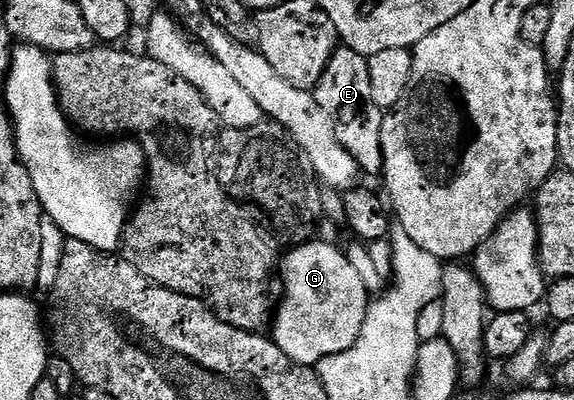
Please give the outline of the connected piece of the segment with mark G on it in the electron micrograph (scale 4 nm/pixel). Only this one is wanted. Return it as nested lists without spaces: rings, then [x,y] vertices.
[[[311,240],[305,242],[302,246],[293,247],[289,252],[290,255],[280,262],[280,278],[282,274],[282,307],[277,307],[276,317],[272,322],[272,341],[279,346],[284,352],[284,356],[288,356],[294,362],[298,362],[301,366],[317,367],[318,363],[324,361],[328,356],[339,354],[340,352],[348,352],[348,348],[352,348],[352,344],[356,344],[356,340],[360,336],[360,328],[364,328],[364,316],[367,308],[370,307],[372,298],[367,294],[364,288],[364,280],[360,280],[360,275],[356,273],[356,268],[352,268],[352,264],[348,260],[348,256],[341,249],[337,250],[337,245],[321,240]]]

